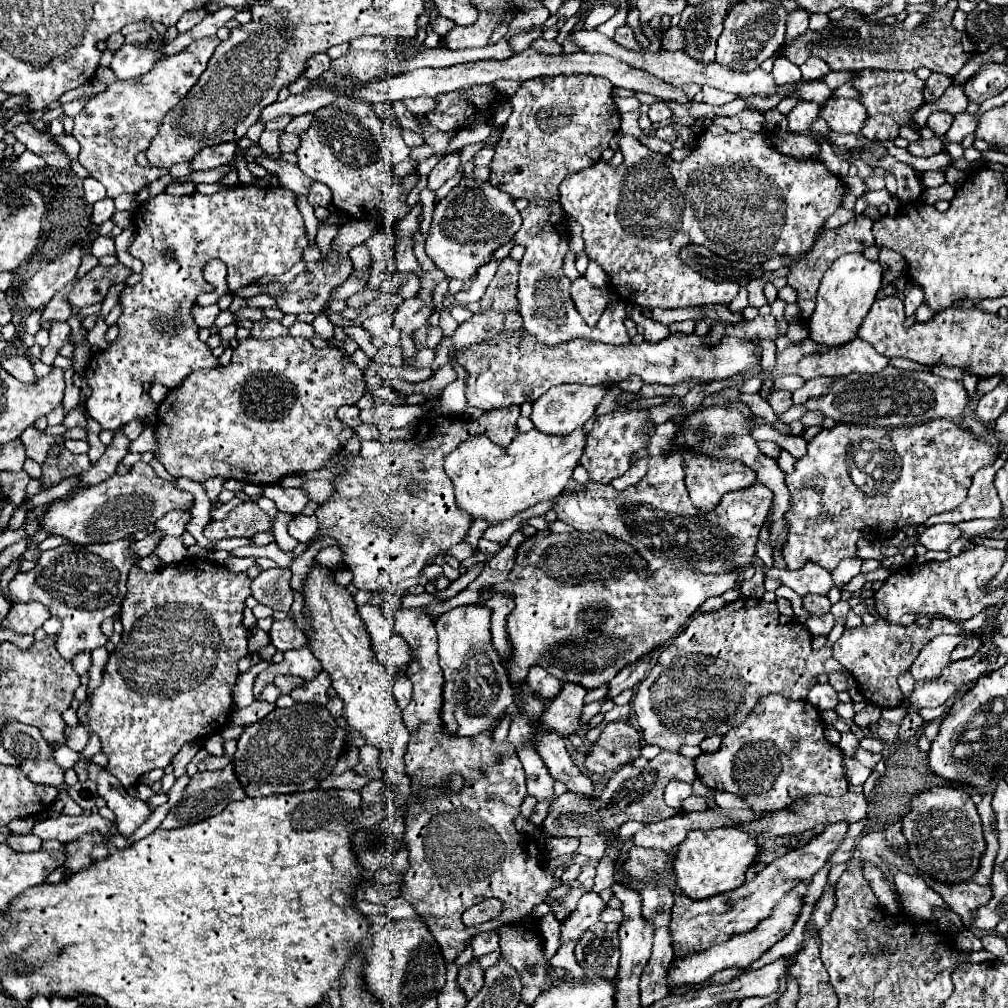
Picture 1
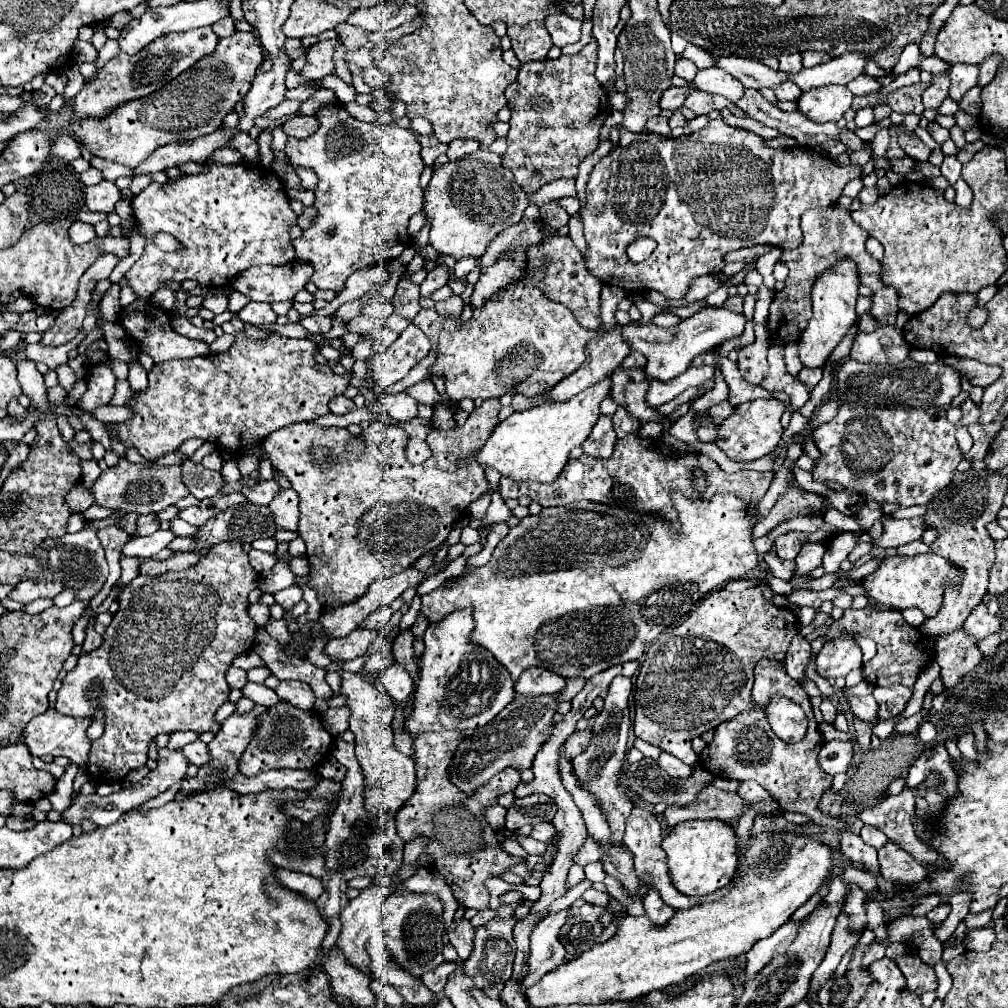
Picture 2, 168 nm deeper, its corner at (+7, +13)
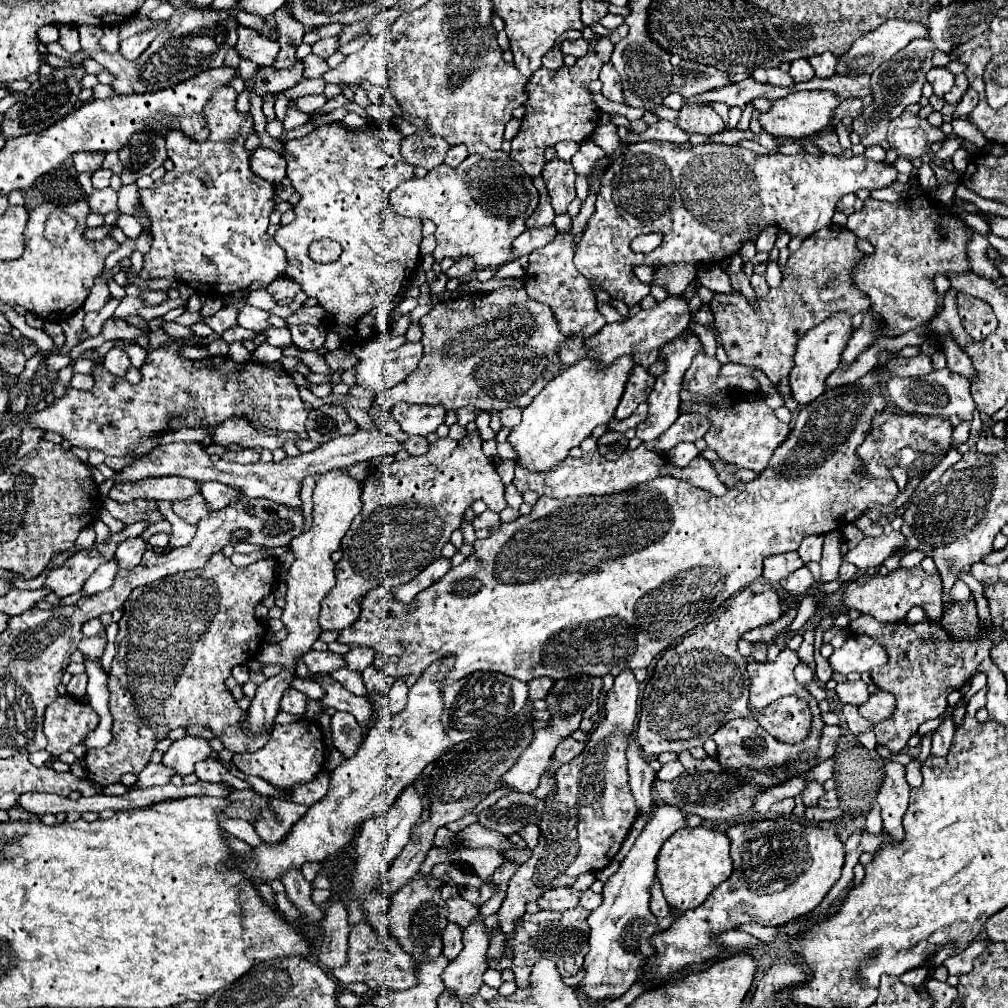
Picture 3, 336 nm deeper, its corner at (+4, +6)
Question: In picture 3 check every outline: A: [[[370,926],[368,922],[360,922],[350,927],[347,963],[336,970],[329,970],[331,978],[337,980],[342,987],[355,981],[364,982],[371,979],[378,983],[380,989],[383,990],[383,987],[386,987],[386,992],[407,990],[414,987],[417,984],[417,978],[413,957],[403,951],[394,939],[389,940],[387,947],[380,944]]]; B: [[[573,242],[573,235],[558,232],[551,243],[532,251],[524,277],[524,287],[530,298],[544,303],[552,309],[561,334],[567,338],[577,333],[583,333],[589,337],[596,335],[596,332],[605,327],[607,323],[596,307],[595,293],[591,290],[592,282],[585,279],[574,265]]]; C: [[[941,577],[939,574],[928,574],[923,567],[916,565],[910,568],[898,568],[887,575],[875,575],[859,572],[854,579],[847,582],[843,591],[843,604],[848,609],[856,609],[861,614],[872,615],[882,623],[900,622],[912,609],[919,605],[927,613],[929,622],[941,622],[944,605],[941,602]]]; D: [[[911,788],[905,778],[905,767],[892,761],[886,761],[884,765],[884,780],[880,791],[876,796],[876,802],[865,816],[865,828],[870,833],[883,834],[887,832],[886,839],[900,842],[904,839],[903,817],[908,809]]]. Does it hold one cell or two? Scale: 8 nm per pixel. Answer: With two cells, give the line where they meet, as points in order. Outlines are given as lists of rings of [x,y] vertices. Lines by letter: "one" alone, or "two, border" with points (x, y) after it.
A: one
B: one
C: one
D: two, border (876, 802), (880, 806), (880, 817), (884, 830)

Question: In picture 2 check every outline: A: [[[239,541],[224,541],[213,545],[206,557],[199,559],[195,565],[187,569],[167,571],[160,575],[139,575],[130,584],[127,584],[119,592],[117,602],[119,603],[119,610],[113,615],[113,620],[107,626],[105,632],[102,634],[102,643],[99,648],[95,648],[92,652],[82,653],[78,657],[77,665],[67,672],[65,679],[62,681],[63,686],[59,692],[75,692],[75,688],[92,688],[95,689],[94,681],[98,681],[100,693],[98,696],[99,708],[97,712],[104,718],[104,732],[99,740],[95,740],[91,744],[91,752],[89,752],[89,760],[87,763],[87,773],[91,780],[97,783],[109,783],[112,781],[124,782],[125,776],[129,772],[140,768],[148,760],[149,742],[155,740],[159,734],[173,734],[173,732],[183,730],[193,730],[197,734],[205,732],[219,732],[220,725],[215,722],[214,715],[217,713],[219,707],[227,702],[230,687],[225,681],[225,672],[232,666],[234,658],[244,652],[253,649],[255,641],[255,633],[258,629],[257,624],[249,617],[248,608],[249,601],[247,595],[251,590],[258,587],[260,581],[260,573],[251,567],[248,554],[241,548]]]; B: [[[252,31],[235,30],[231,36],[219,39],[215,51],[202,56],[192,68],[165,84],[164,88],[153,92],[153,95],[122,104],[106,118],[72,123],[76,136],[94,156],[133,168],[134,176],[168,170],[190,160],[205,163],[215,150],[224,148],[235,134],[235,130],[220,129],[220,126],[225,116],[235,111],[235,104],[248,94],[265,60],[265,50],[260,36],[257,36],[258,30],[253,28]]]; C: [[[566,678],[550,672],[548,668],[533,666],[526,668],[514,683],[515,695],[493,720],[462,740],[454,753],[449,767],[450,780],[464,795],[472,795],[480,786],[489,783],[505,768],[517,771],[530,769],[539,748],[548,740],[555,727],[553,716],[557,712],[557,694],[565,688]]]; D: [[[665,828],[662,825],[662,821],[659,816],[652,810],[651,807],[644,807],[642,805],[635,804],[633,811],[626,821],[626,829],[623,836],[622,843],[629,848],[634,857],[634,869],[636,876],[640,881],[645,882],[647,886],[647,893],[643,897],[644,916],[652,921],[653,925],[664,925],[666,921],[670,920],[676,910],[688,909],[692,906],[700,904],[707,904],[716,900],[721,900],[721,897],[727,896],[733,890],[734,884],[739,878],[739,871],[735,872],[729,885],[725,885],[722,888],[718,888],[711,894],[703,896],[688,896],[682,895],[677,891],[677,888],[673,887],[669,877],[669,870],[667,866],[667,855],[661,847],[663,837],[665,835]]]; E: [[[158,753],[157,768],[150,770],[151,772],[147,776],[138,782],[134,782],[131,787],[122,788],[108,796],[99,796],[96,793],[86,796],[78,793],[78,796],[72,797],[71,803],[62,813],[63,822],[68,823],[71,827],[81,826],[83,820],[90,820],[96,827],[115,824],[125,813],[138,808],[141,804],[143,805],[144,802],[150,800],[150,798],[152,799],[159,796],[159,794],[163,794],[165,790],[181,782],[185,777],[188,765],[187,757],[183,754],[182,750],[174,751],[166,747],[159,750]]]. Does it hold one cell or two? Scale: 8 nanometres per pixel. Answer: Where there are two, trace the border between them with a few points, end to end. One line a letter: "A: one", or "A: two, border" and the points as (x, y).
A: one
B: two, border (219, 129), (217, 128), (211, 133), (200, 135), (190, 140), (163, 144), (133, 168)
C: two, border (515, 693), (532, 695), (556, 694)
D: two, border (648, 891), (654, 888), (660, 897), (675, 910)
E: one

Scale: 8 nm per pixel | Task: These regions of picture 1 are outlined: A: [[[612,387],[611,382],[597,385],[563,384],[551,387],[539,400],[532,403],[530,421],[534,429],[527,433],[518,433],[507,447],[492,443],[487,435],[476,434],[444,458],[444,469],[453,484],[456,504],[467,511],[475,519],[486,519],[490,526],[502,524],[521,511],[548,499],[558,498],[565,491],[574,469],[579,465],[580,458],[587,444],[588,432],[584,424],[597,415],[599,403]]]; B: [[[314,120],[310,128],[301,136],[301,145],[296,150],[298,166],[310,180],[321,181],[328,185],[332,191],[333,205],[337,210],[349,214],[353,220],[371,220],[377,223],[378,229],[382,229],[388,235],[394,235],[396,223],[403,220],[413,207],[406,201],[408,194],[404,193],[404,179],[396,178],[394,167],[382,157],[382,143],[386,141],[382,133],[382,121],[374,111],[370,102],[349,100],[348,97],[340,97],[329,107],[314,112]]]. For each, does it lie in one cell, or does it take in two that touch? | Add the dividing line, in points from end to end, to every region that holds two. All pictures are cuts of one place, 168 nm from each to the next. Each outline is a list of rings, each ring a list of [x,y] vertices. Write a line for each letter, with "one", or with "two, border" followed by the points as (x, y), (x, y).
A: two, border (582, 427), (578, 426), (565, 434), (548, 434), (534, 428)
B: one

